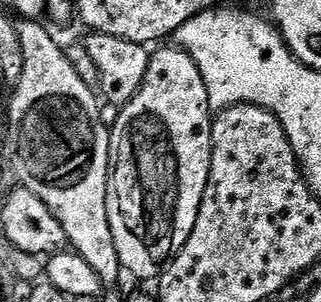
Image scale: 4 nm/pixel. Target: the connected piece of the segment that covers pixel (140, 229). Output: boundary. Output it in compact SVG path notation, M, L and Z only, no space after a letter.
M161 46L156 49L158 52L154 51L149 58L149 65L147 66L147 78L143 82L143 86L139 89L139 91L135 94L135 98L131 98L128 100L125 105L120 109L121 112L117 116L117 121L112 121L111 124L111 144L115 149L115 159L111 164L111 175L109 178L109 197L107 198L107 218L111 222L111 234L115 238L115 250L119 250L119 262L121 263L122 269L126 273L129 272L134 276L137 280L153 280L156 281L158 277L160 277L163 269L168 265L169 261L173 259L173 257L179 255L181 252L185 251L185 243L187 242L187 238L191 238L191 230L195 230L195 222L199 218L199 206L203 202L203 194L207 190L207 186L209 185L209 175L211 174L211 154L213 153L213 122L215 119L214 109L209 106L209 95L207 94L207 86L203 82L203 74L199 74L199 66L195 66L195 62L191 58L191 54L187 54L184 50L180 48L180 46L172 46L173 48L165 48L169 46Z

